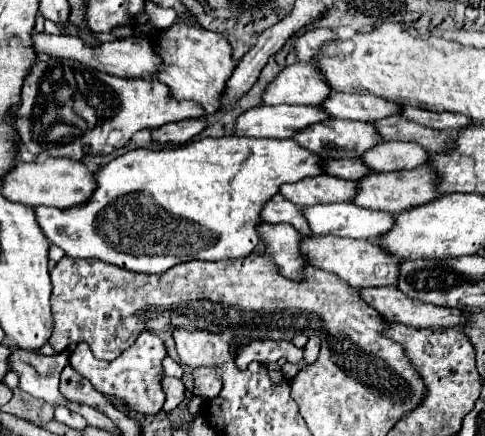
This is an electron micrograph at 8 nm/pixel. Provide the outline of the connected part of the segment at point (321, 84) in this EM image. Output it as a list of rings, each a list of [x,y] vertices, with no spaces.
[[[310,64],[286,66],[266,86],[262,104],[310,104],[316,106],[330,94],[328,84]]]

